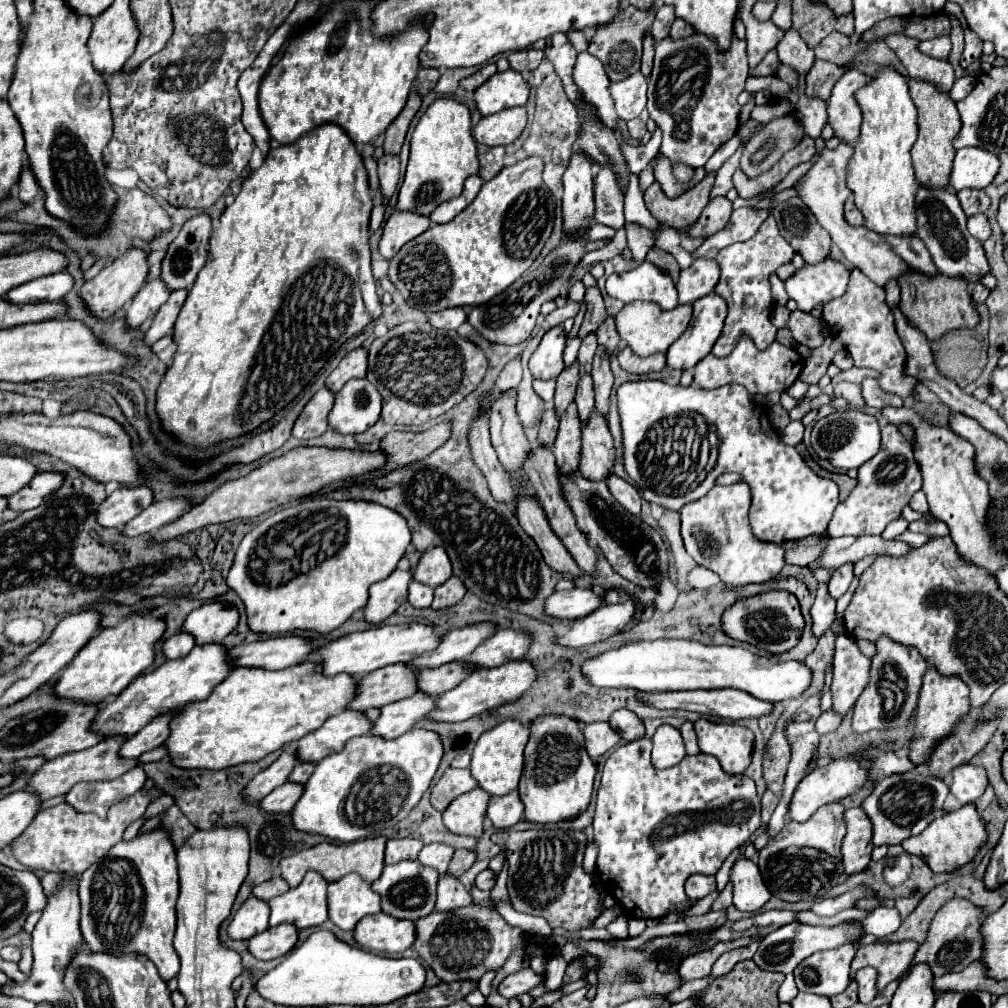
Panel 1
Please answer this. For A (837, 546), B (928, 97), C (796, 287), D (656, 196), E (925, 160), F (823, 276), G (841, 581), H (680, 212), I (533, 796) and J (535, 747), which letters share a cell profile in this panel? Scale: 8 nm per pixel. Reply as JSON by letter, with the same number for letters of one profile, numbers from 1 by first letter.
{"A":1,"B":2,"C":3,"D":4,"E":2,"F":3,"G":5,"H":4,"I":6,"J":6}

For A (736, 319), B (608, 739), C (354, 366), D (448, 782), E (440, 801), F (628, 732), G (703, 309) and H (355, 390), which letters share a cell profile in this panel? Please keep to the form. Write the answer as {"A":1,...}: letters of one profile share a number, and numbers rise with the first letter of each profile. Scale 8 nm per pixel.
{"A":1,"B":2,"C":3,"D":4,"E":4,"F":5,"G":6,"H":7}

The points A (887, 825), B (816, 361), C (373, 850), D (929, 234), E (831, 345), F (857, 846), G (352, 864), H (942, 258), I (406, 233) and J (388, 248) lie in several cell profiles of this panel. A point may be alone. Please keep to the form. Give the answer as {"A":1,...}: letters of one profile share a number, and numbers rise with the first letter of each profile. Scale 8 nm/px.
{"A":1,"B":2,"C":3,"D":4,"E":2,"F":5,"G":3,"H":4,"I":6,"J":6}

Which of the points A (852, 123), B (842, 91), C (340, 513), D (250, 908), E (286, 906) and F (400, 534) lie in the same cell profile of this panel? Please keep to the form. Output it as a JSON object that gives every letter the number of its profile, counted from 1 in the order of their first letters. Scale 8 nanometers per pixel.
{"A":1,"B":1,"C":2,"D":3,"E":4,"F":2}

